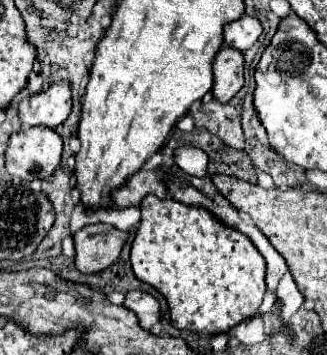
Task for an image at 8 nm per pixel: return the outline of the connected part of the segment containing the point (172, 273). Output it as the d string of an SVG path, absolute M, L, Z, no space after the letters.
M149 194L139 208L141 224L131 244L131 268L141 282L151 284L165 296L169 318L175 328L203 334L227 334L233 326L259 314L265 296L265 260L247 236L219 224L203 208L187 206L171 198L159 200Z

